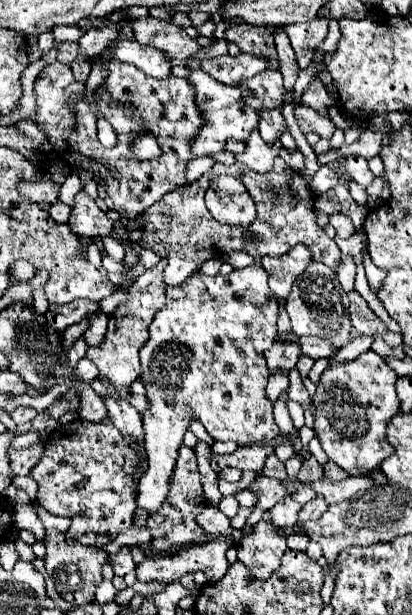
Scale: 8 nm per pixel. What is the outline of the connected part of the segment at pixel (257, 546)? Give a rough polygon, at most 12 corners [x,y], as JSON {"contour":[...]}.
{"contour":[[269,510],[237,546],[255,578],[269,578],[287,550]]}

